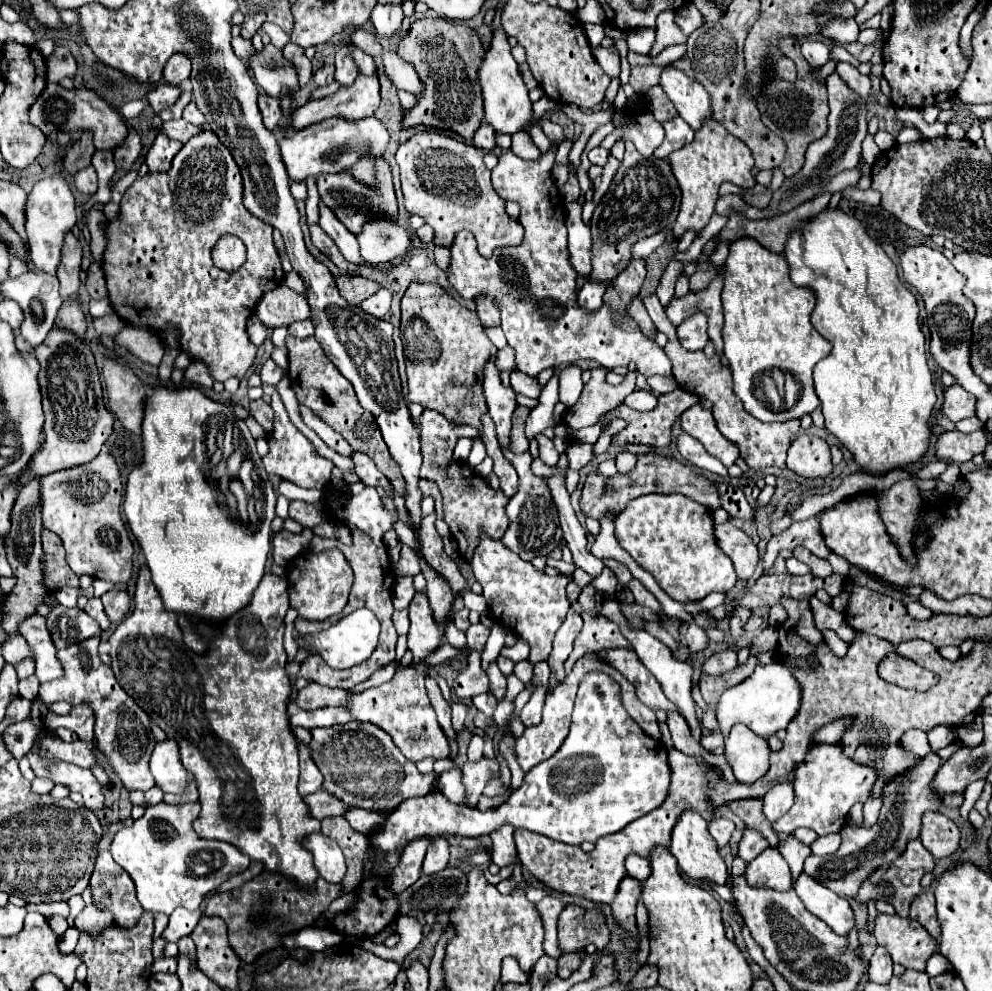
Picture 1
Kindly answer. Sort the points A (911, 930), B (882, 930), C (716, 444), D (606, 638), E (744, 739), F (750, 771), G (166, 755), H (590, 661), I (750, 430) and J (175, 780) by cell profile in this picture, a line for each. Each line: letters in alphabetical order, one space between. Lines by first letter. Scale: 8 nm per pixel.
A B
C
D
E F
G J
H
I

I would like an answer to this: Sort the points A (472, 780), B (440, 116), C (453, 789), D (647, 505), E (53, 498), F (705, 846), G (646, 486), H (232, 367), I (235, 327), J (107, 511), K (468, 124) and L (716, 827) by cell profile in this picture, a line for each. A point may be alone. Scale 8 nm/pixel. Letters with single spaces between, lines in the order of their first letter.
A
B K
C
D
E J
F
G
H I
L

